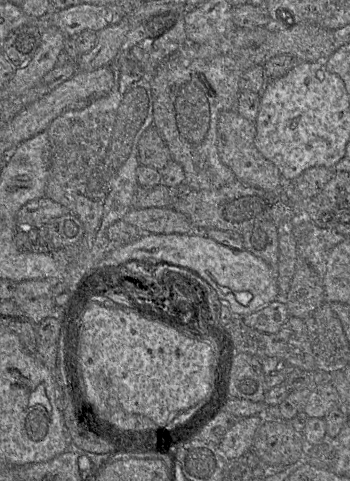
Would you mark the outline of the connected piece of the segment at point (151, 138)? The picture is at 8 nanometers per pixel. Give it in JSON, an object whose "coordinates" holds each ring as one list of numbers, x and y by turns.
{"coordinates":[[153,126,148,127,138,143,140,165,162,170,170,161,171,155,163,138]]}

